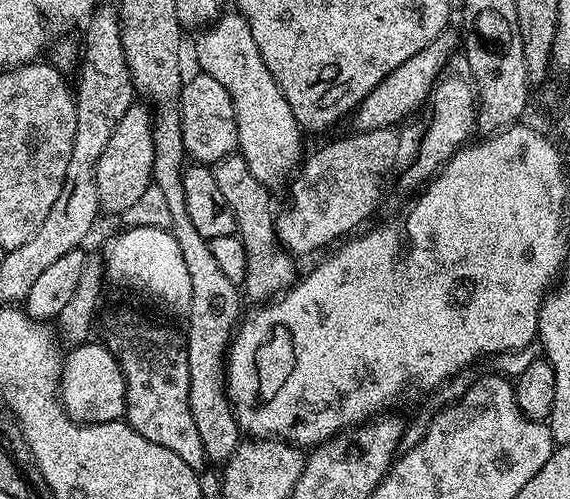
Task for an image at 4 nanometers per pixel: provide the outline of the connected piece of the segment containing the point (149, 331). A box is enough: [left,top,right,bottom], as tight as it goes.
[105,315,208,472]

